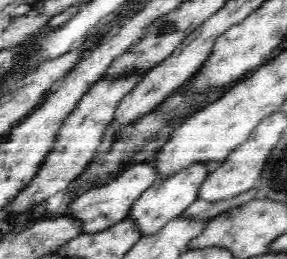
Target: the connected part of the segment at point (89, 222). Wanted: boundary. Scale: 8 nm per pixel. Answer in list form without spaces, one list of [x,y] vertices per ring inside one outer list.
[[[134,162],[126,171],[122,171],[118,177],[114,177],[114,179],[110,179],[110,181],[98,185],[98,187],[92,187],[82,195],[78,195],[70,203],[68,216],[74,217],[80,223],[80,229],[84,234],[104,231],[122,220],[128,220],[131,204],[143,191],[152,187],[157,180],[155,167],[150,167],[150,164],[146,162]]]

